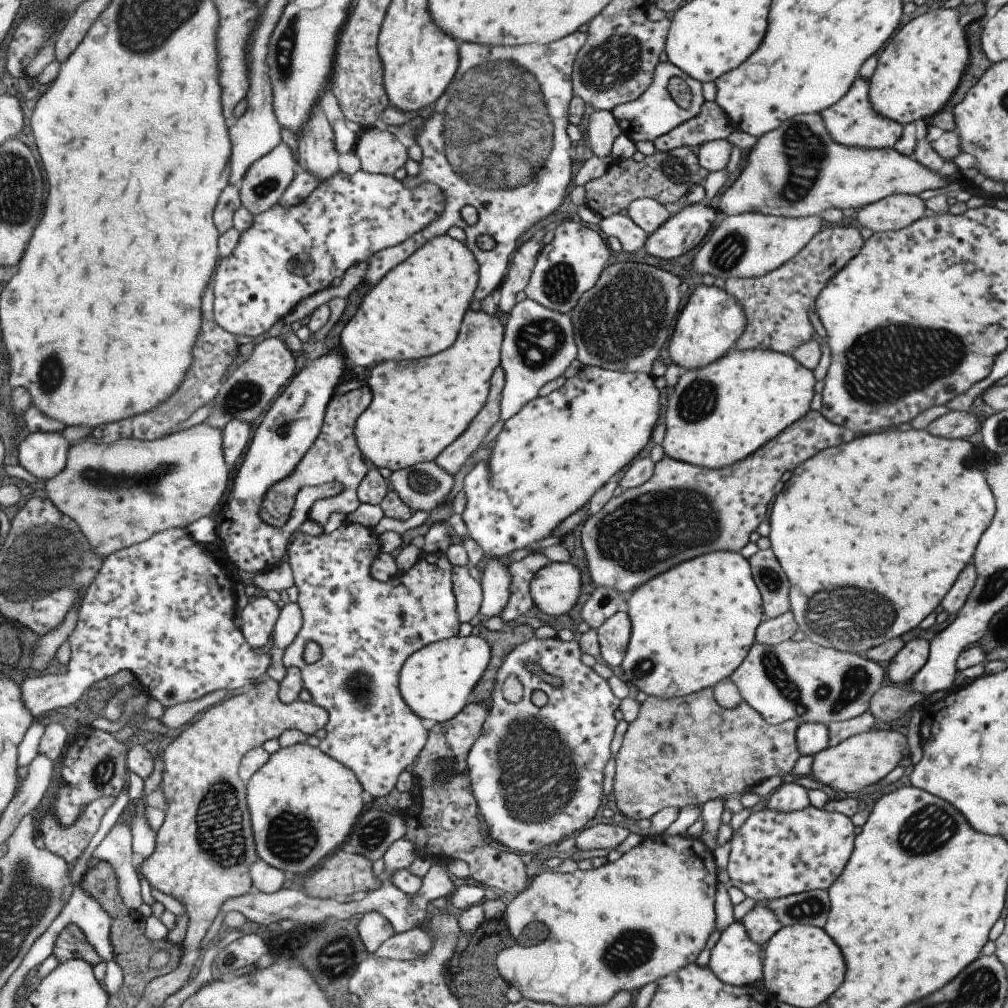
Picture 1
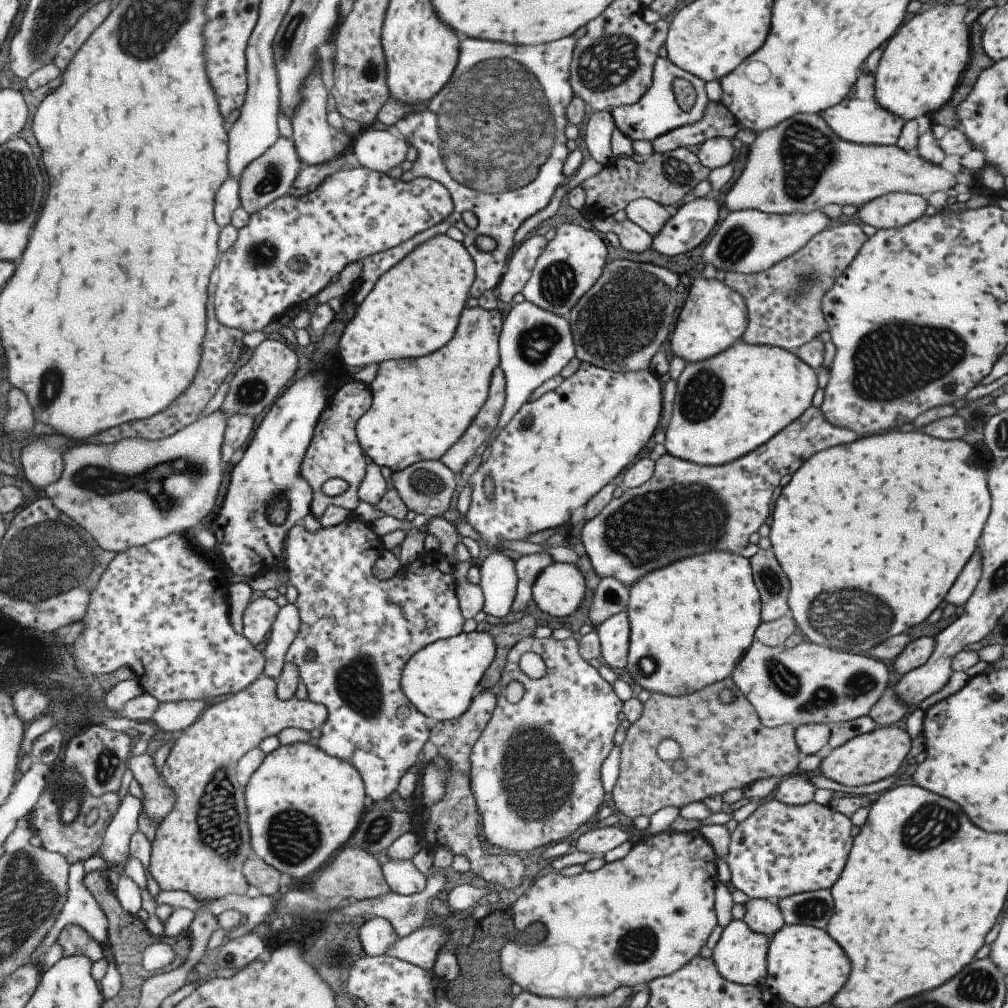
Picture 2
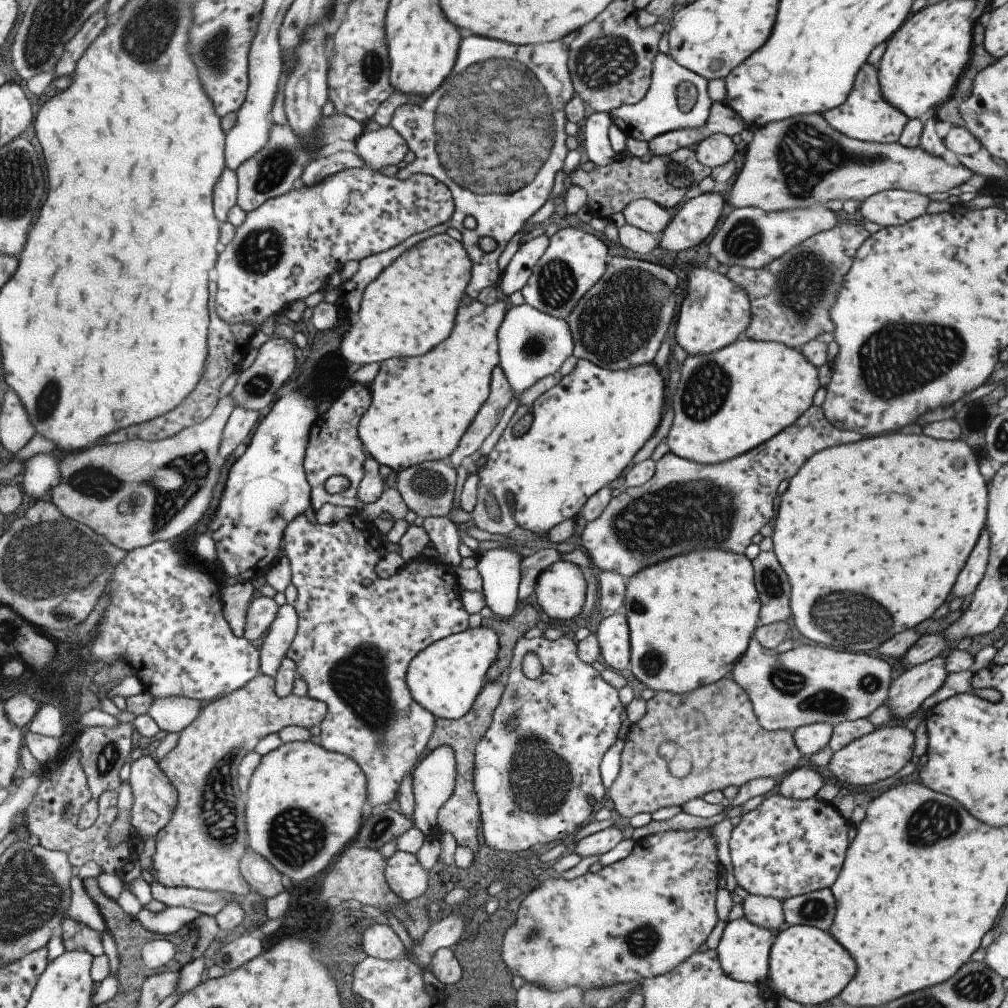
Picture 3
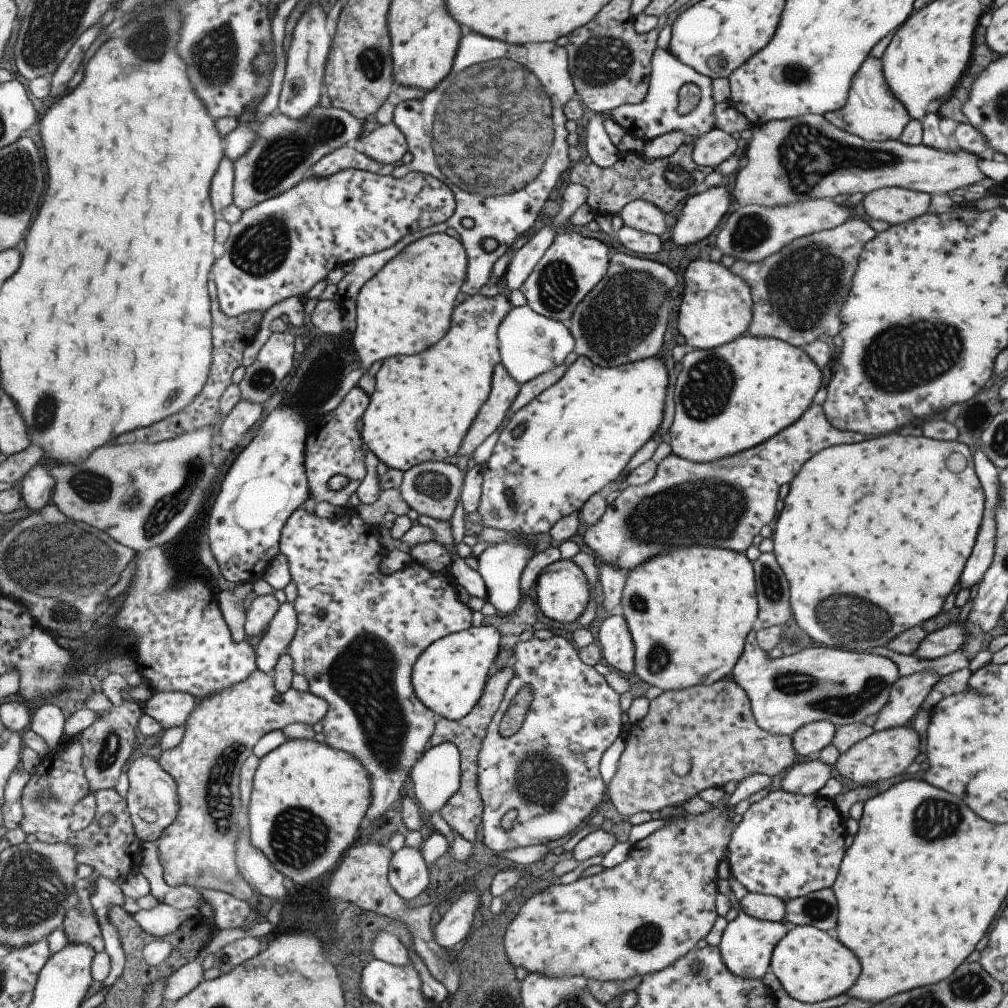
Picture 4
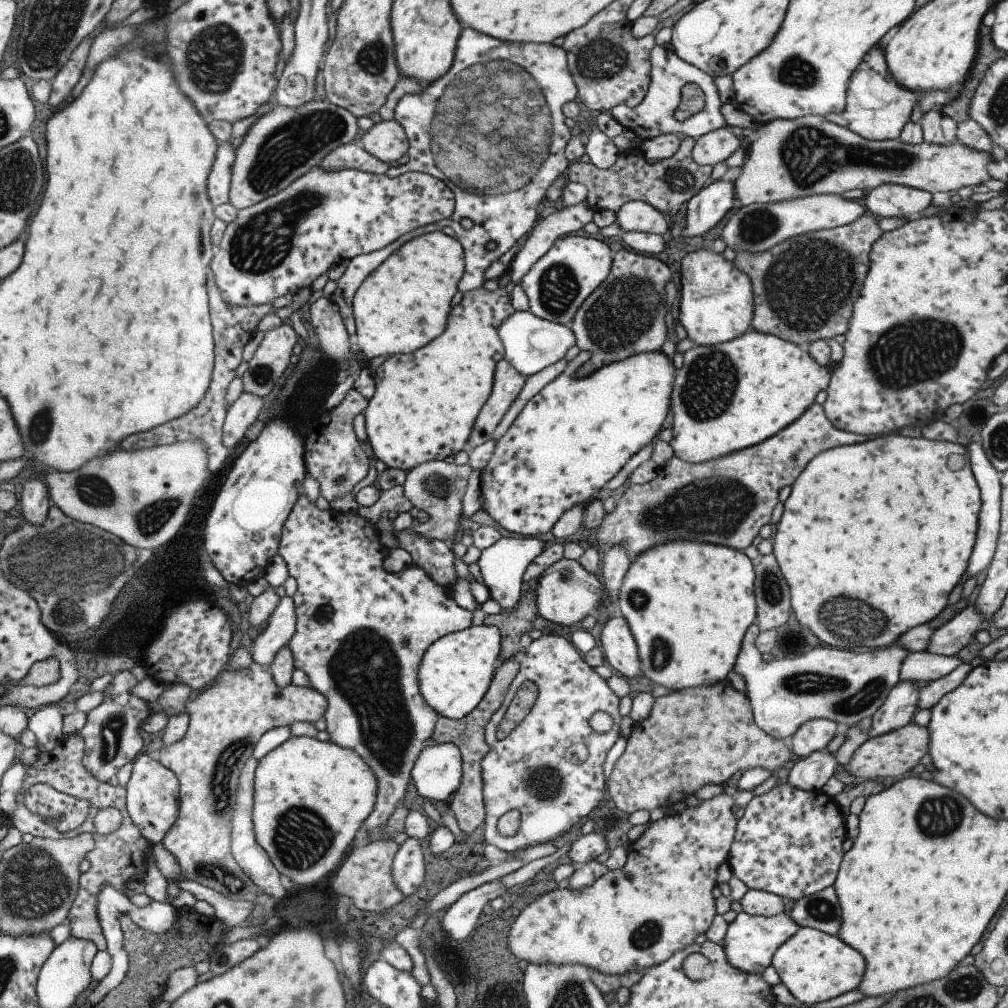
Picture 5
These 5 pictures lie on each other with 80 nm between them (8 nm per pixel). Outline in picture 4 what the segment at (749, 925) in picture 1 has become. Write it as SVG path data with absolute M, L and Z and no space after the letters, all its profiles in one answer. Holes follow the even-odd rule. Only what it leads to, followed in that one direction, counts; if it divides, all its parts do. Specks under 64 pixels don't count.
M747 893L741 898L740 905L740 911L755 920L785 922L784 902L780 896Z

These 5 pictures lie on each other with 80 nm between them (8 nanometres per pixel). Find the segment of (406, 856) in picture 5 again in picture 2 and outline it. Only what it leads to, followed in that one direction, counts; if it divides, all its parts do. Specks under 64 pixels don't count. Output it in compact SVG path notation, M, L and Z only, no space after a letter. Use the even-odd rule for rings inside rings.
M391 859L383 866L386 881L394 893L418 895L428 884L428 875L421 872L412 859Z

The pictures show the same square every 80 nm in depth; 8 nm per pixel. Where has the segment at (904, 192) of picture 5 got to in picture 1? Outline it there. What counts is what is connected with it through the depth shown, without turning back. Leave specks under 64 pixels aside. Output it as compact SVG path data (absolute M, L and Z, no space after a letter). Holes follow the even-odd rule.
M897 193L861 207L855 220L873 233L896 231L923 217L925 208L918 195Z

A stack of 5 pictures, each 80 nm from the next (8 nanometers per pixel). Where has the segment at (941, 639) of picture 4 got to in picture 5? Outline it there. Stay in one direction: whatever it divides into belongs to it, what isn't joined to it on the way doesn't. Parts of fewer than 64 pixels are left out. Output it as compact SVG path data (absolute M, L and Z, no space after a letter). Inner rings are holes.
M975 605L963 608L950 622L935 630L927 642L929 654L956 656L976 634L985 621Z

